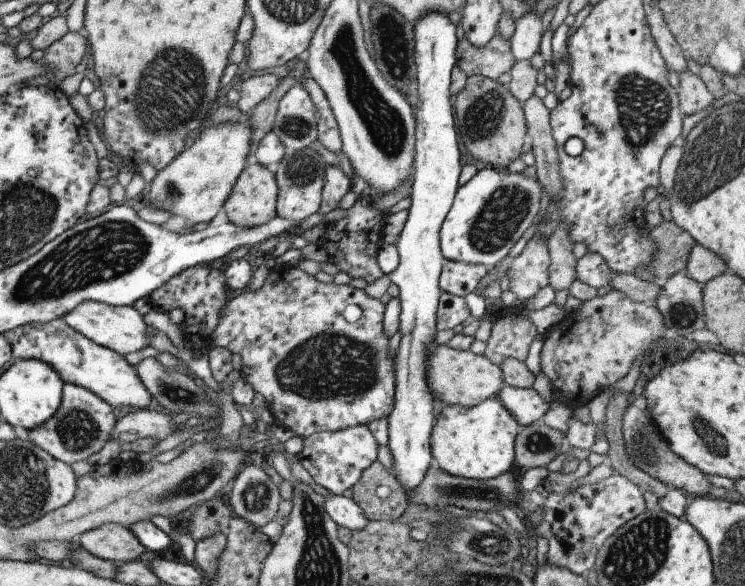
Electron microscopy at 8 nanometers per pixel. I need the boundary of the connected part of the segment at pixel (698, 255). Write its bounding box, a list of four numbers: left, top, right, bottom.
[685,243,728,285]

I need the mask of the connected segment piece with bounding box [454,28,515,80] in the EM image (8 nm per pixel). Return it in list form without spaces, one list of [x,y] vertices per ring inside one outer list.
[[[495,28],[495,34],[485,44],[485,48],[471,46],[465,36],[457,40],[455,48],[455,66],[465,74],[466,77],[481,75],[491,80],[496,80],[499,74],[509,72],[515,62],[509,50],[509,39],[501,37]]]

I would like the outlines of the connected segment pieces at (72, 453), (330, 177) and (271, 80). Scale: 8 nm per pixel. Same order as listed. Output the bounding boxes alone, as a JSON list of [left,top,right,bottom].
[[25,383,115,465],[317,164,349,216],[234,74,280,114]]

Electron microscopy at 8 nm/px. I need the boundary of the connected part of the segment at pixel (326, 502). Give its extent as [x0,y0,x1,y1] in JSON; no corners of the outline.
[323,494,368,532]

